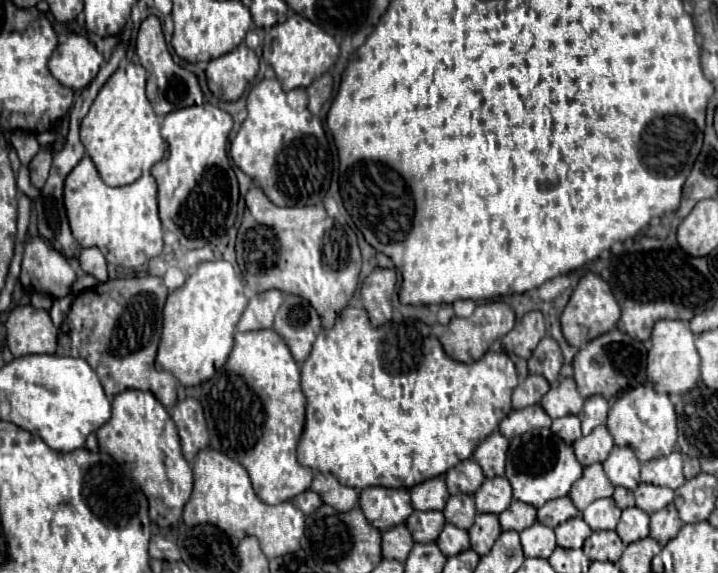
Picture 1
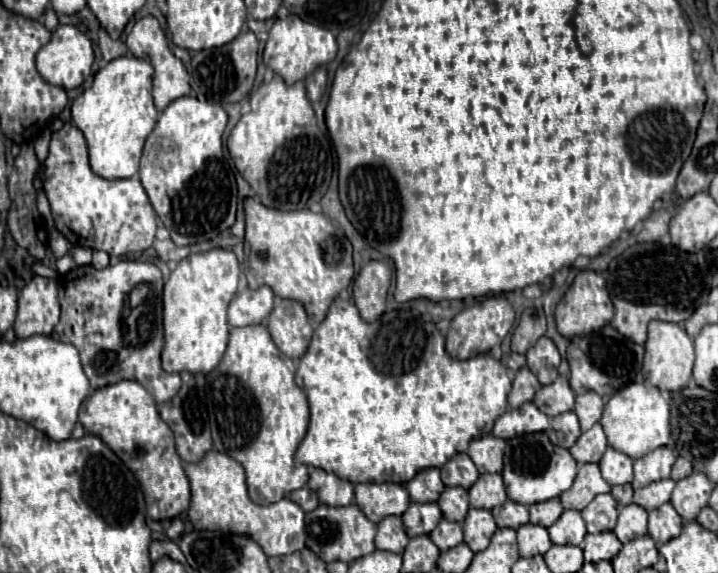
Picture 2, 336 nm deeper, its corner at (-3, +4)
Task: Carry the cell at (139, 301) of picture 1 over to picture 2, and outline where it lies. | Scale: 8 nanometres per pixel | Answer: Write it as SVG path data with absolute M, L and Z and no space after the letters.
M120 261L116 265L108 265L106 269L94 269L90 265L76 267L58 279L58 299L62 305L62 315L58 323L62 331L60 335L78 349L84 373L90 379L92 389L100 389L122 379L134 379L156 399L156 403L170 401L178 393L180 375L166 373L160 367L160 351L164 345L162 289L164 279L160 269L154 263L140 261Z

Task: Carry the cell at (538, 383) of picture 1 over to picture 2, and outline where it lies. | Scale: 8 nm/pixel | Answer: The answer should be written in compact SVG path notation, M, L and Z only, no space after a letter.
M522 367L516 377L514 377L514 383L512 383L512 391L508 395L508 407L510 409L518 409L520 405L524 405L526 401L532 401L536 391L540 389L540 381L536 379L536 375L528 369L528 367Z

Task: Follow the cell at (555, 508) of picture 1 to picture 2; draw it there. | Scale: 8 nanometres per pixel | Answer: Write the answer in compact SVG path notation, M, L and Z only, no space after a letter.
M558 497L550 499L550 501L544 501L544 503L530 505L530 523L550 527L562 515L562 511L564 511L564 507L562 507Z

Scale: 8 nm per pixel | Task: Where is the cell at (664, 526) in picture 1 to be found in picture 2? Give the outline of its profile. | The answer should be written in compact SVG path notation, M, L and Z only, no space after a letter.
M664 503L662 507L652 509L648 513L648 535L658 545L678 537L680 531L682 531L682 517L676 513L676 509L670 503Z

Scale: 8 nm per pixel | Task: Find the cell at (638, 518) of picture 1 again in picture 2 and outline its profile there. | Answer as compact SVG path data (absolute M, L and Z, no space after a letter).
M626 505L620 509L620 517L618 517L618 523L614 527L614 533L616 537L626 543L626 541L632 541L634 537L642 537L646 535L646 509L642 509L640 505Z

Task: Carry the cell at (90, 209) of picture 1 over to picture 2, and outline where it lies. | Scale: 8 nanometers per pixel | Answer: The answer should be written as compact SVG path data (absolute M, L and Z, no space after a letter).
M72 123L52 135L50 153L42 175L56 229L78 247L100 249L110 257L152 247L156 235L156 213L138 177L108 181L96 175L88 163L86 139Z

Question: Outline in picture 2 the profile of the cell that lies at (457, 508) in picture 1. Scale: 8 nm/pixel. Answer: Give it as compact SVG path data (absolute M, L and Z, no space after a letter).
M446 487L442 491L442 497L438 499L438 505L444 513L444 519L448 521L456 521L456 523L464 523L464 517L470 509L468 503L468 491L462 487Z

